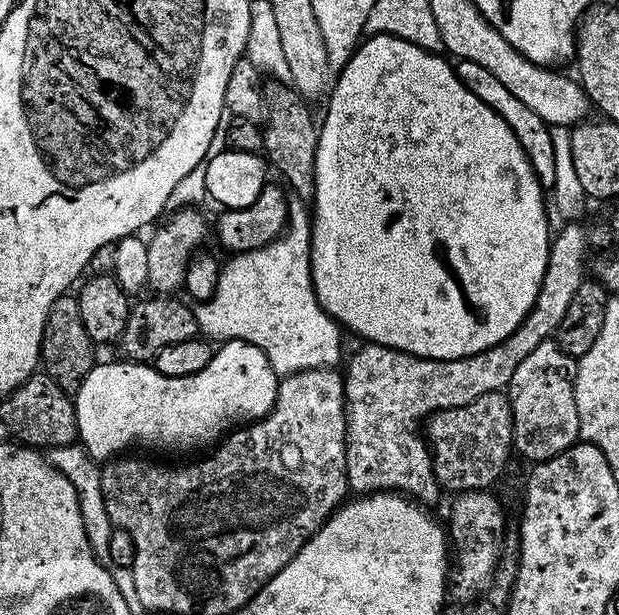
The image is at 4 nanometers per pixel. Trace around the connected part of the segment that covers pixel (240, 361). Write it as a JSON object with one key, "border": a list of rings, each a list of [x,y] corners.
{"border":[[[242,340],[224,341],[214,351],[211,362],[199,370],[199,374],[183,378],[159,374],[156,368],[145,362],[120,363],[94,363],[75,394],[79,443],[96,462],[114,459],[129,450],[124,448],[131,447],[133,443],[142,444],[145,448],[174,448],[177,452],[189,452],[204,444],[212,445],[230,430],[264,418],[273,409],[277,397],[279,377],[271,362],[267,362],[267,354],[259,346],[251,346]]]}

